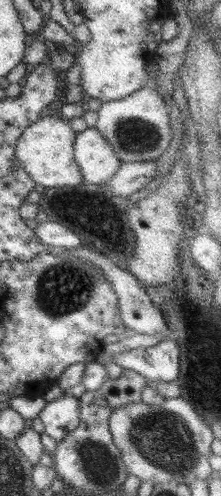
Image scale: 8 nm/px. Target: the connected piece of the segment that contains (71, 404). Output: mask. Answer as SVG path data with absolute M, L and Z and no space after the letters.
M64 393L58 399L47 402L39 417L44 425L43 433L60 441L80 422L80 400Z

